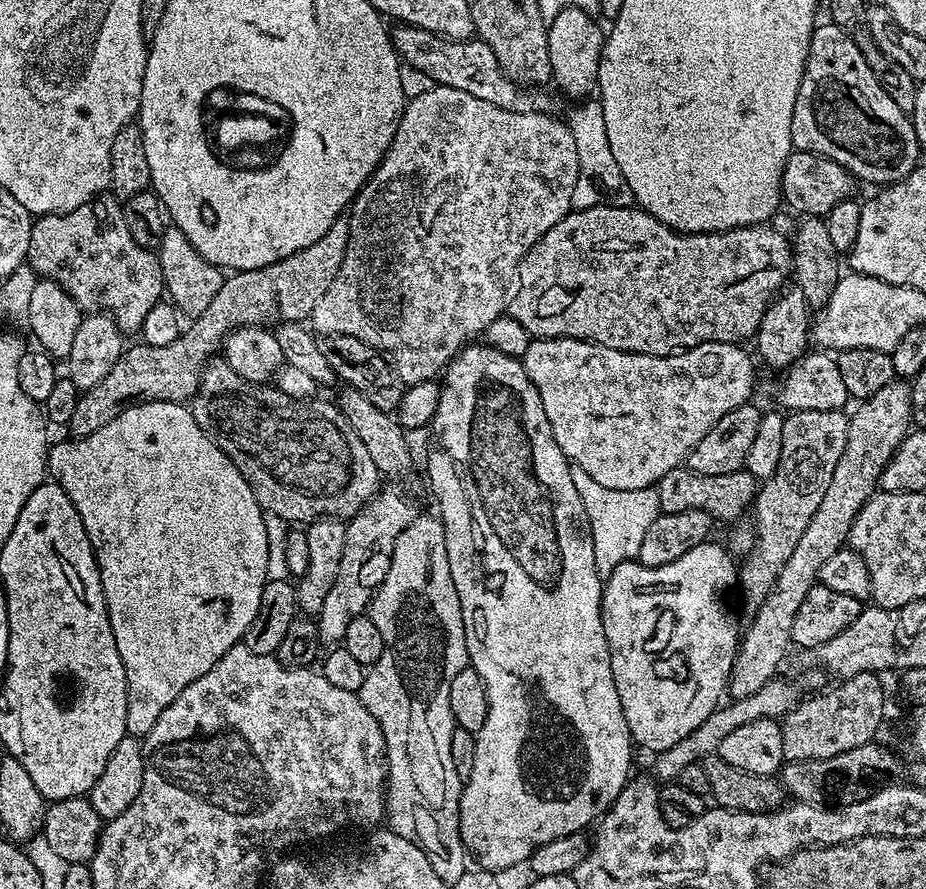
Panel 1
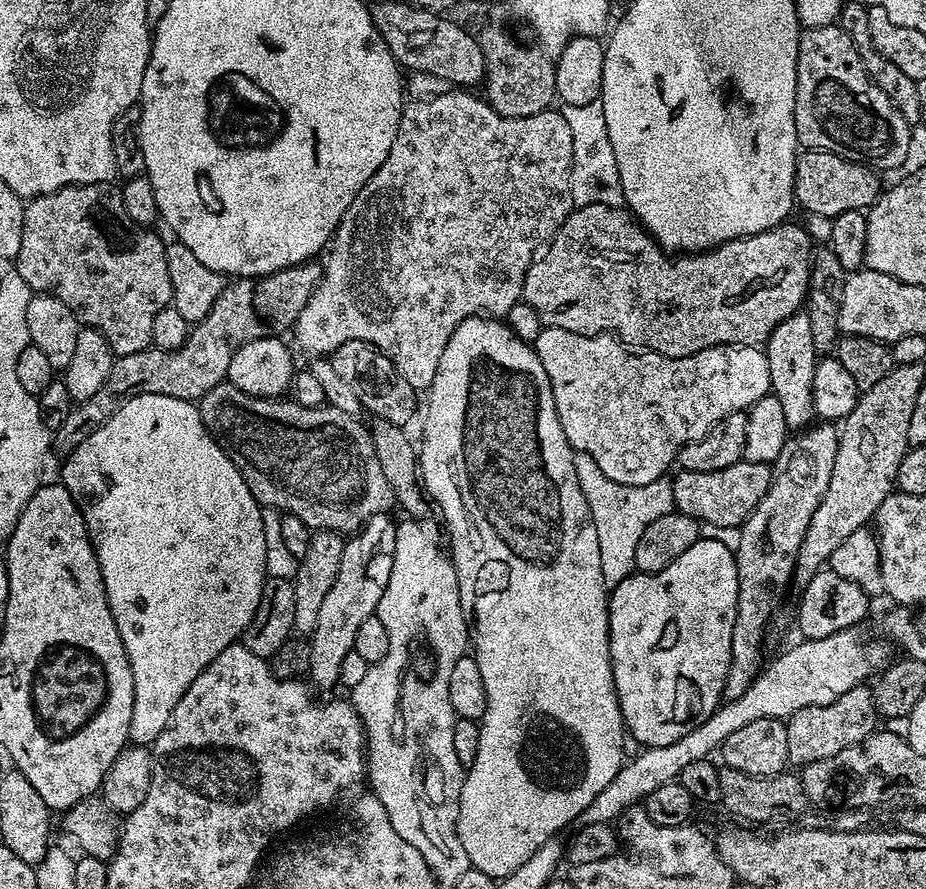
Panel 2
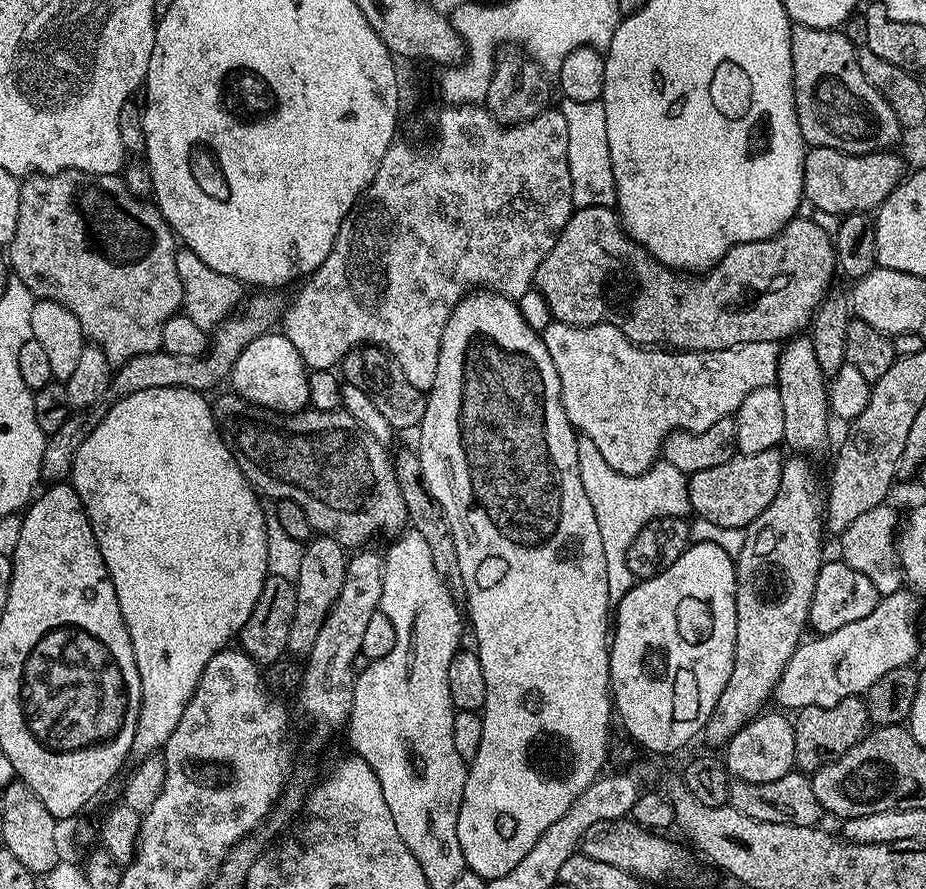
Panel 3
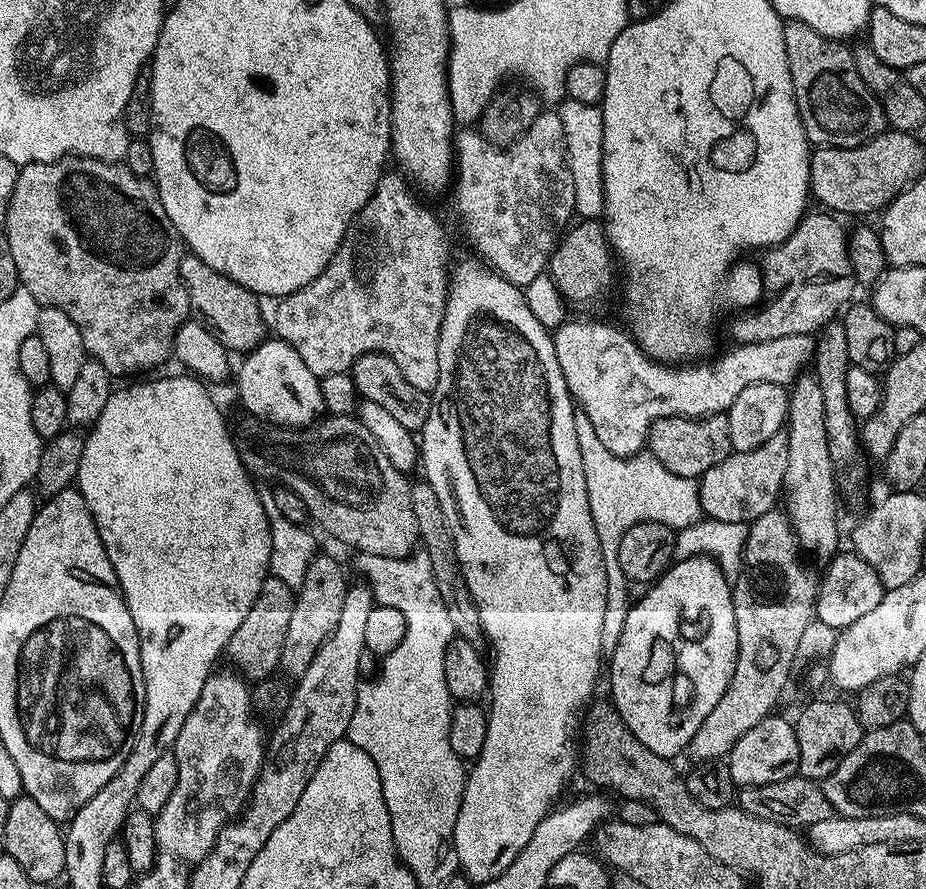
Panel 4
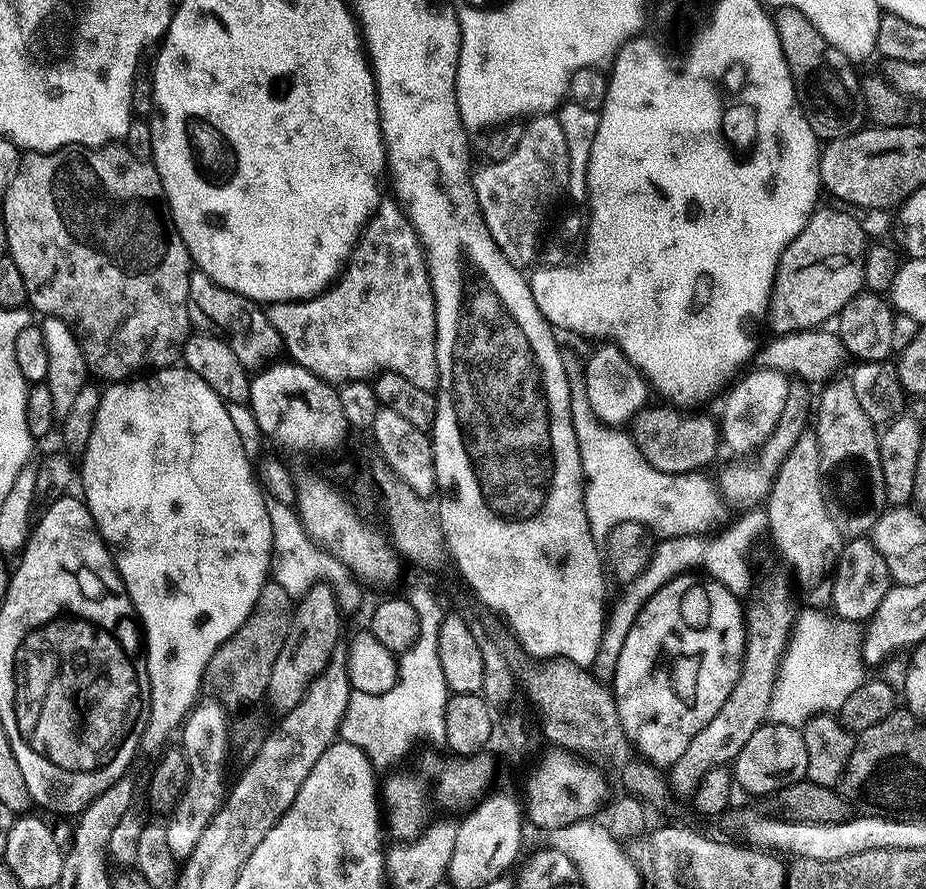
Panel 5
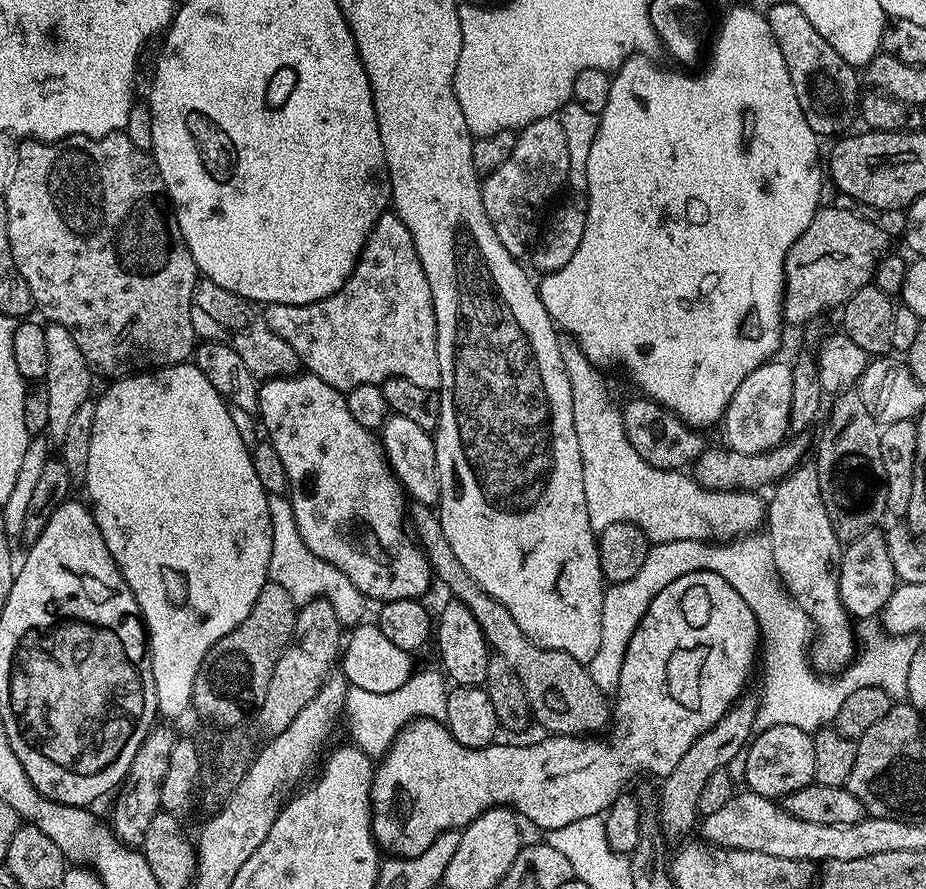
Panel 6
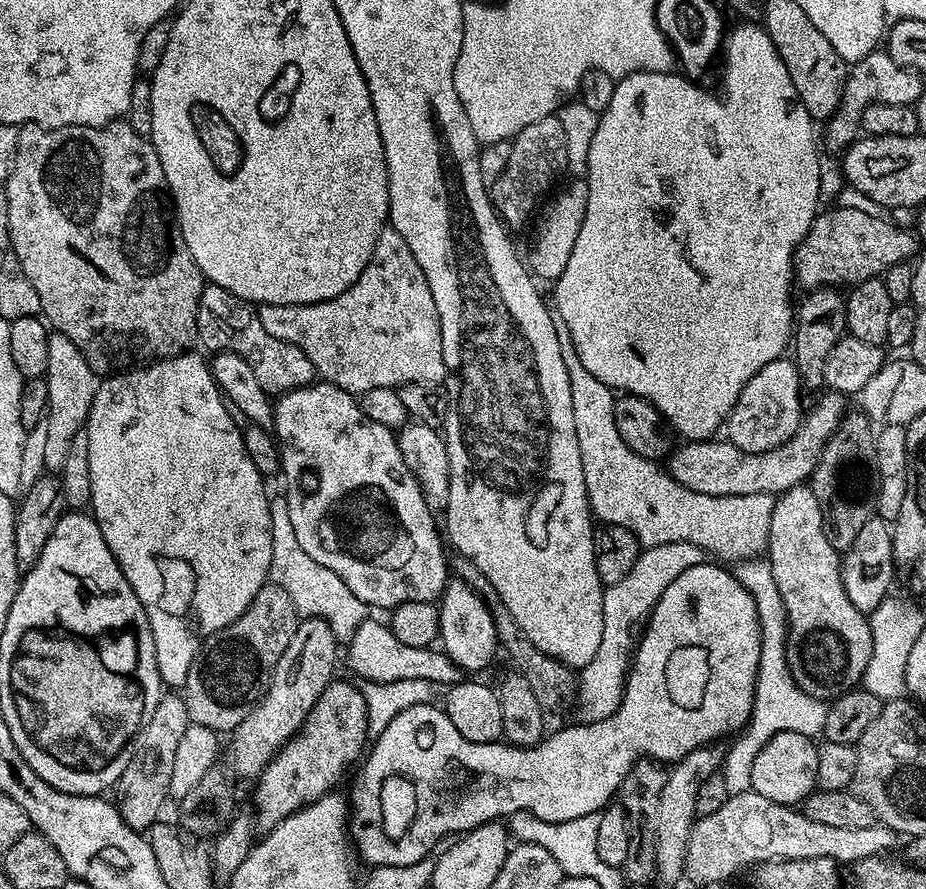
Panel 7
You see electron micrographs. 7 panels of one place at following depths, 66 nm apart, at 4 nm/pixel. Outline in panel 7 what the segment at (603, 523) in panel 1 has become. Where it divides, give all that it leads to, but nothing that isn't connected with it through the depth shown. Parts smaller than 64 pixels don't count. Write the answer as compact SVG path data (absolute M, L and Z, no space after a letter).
M560 316L555 317L554 334L558 334L558 347L562 354L570 378L570 402L574 406L574 434L578 434L578 450L582 454L582 470L586 478L588 506L593 517L605 525L617 524L630 530L640 540L644 548L666 546L666 542L690 542L712 558L721 561L750 560L759 557L767 549L770 538L770 520L776 505L775 496L766 494L738 494L737 496L715 496L714 494L698 494L698 490L686 490L659 463L642 458L622 442L622 434L618 434L618 426L614 426L614 406L616 396L613 389L608 388L586 366L582 366L582 358L578 358L578 350L574 350L574 338L570 338L570 329Z

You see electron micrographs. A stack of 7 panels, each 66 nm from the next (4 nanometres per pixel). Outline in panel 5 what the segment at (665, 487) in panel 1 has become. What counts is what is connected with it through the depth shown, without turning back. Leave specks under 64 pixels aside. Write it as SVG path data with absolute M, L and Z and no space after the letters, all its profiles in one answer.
M796 378L789 383L786 407L782 410L782 418L779 419L774 434L766 440L762 447L756 449L751 458L745 459L748 461L744 465L732 464L721 472L720 480L718 479L718 492L729 505L750 504L746 506L756 506L759 505L756 504L759 500L761 503L767 497L773 482L776 481L777 470L780 469L785 457L794 450L798 438L806 431L814 412L814 392L812 396L811 390L803 384L804 382L803 379Z

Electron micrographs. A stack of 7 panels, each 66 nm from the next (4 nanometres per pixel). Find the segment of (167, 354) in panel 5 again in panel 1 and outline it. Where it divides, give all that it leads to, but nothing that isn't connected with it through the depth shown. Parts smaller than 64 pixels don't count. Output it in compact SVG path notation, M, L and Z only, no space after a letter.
M111 194L101 195L89 204L71 208L69 212L35 217L27 263L31 264L37 277L58 282L58 286L62 286L62 290L74 298L81 313L106 312L125 334L139 333L146 322L146 314L165 295L159 255L153 249L138 246L134 234L130 234L130 226L126 226L121 201Z

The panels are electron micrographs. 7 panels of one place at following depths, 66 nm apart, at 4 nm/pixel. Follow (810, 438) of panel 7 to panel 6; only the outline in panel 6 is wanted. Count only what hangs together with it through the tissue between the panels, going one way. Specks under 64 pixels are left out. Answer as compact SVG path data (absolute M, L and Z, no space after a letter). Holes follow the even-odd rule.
M796 434L785 439L784 443L768 452L758 454L742 454L733 448L721 446L721 448L705 447L694 463L694 478L703 488L712 488L715 492L738 492L741 490L764 490L769 486L789 476L795 468L800 467L805 459L804 451L809 451L810 440L808 436ZM793 439L793 440L792 440ZM804 456L804 457L803 457ZM768 484L768 485L767 485Z

